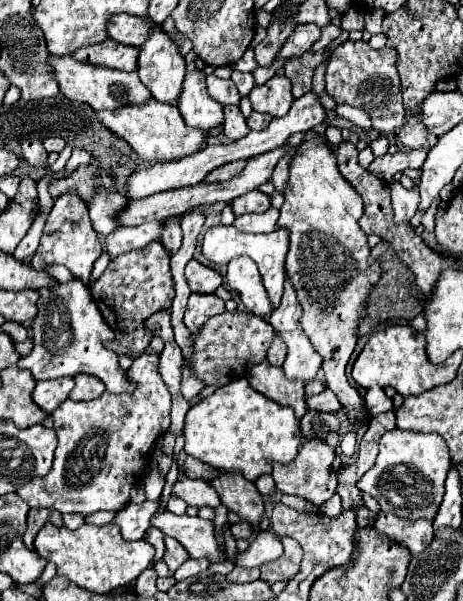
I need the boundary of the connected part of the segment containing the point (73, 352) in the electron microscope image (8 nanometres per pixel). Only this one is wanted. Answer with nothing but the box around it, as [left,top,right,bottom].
[18,280,134,394]

